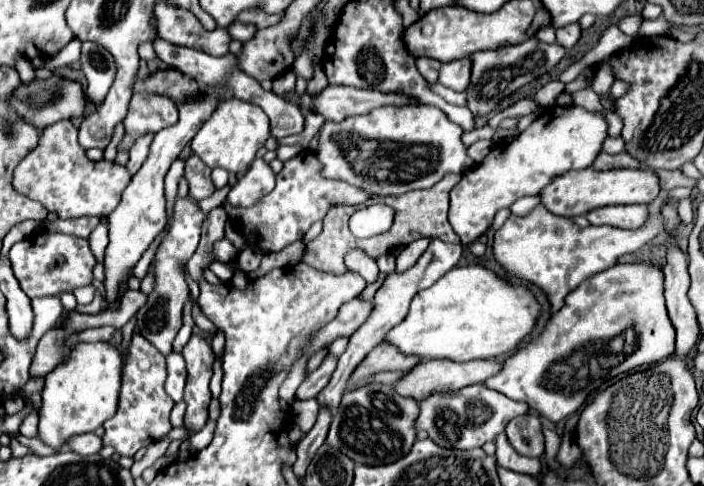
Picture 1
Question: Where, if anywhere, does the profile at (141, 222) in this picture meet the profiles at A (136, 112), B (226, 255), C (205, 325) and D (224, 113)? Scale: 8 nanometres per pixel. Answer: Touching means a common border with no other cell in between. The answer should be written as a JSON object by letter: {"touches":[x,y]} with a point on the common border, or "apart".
{"A":{"touches":[171,124]},"B":"apart","C":"apart","D":{"touches":[208,118]}}

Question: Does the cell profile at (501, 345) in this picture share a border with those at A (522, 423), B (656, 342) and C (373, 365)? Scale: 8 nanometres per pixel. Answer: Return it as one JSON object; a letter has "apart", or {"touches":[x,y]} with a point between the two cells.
{"A":"apart","B":{"touches":[517,346]},"C":{"touches":[401,352]}}

